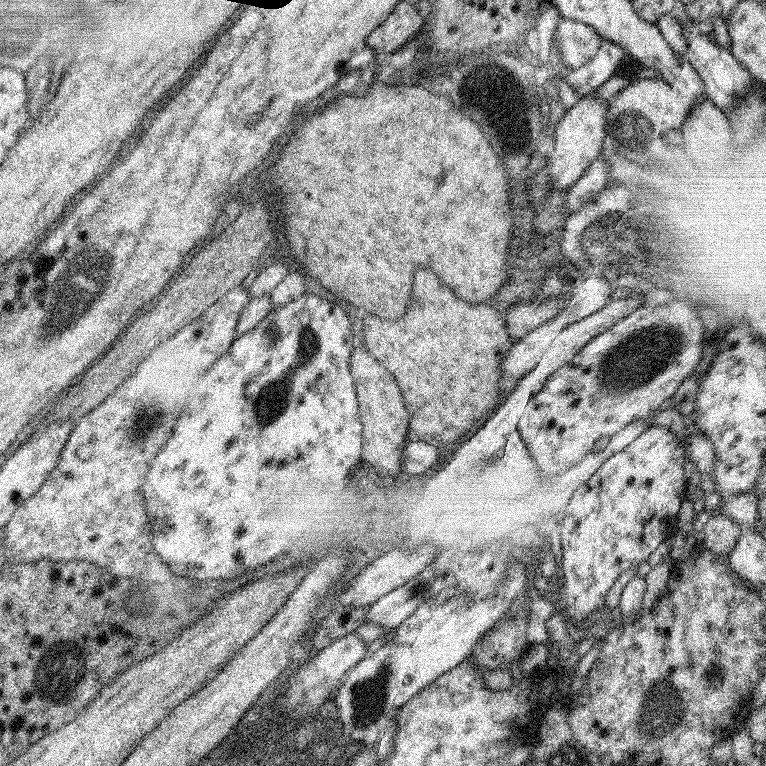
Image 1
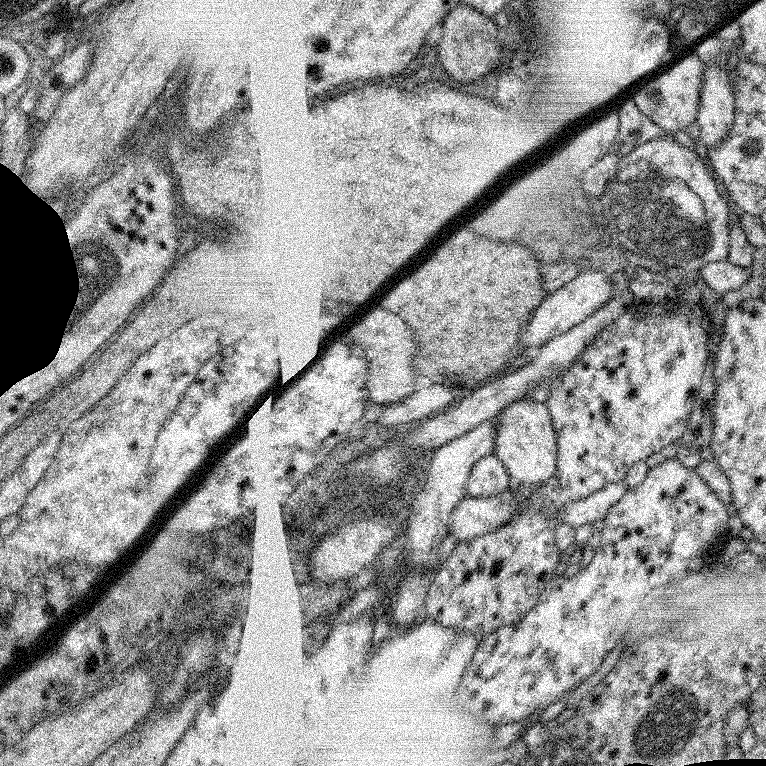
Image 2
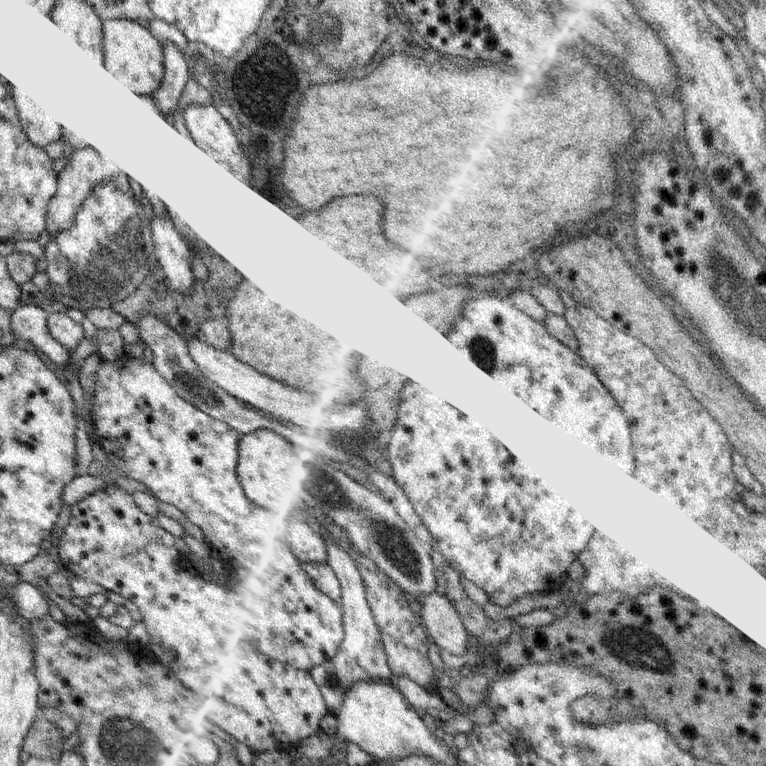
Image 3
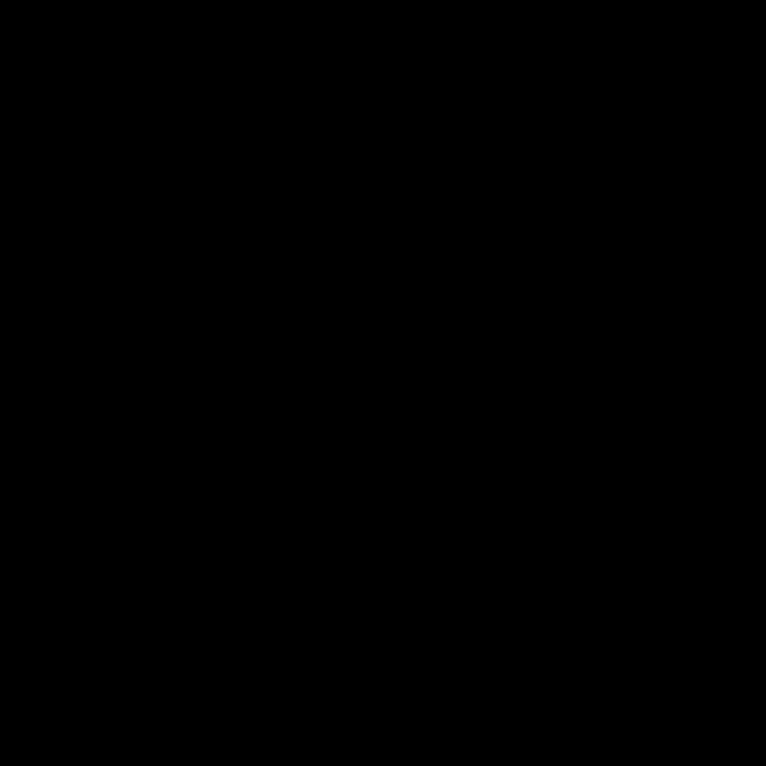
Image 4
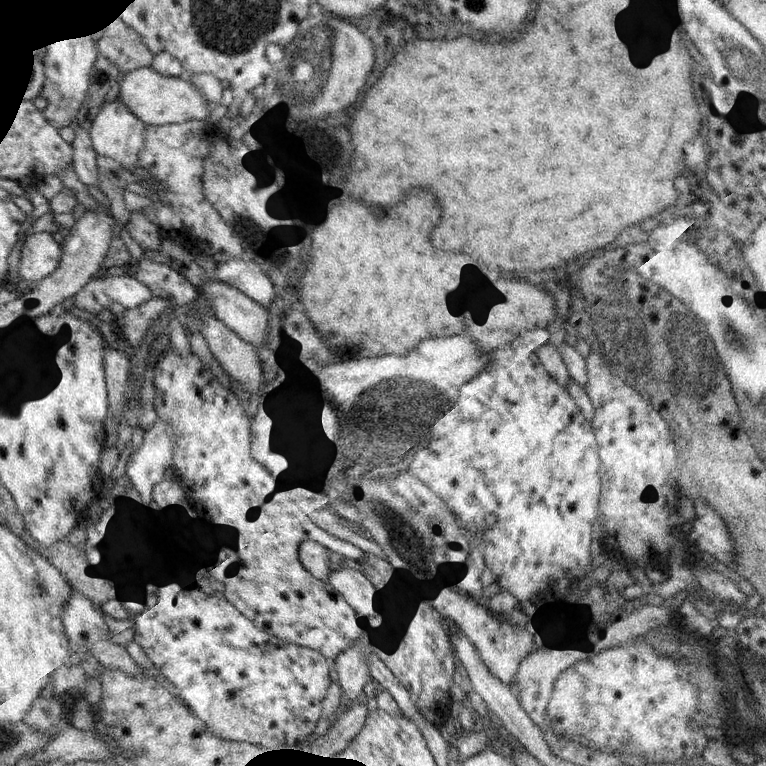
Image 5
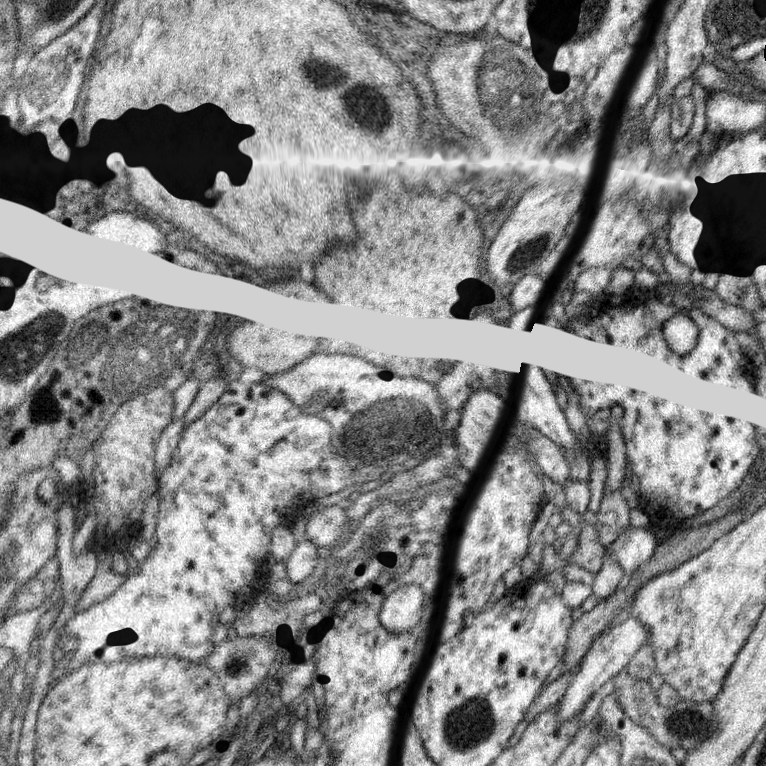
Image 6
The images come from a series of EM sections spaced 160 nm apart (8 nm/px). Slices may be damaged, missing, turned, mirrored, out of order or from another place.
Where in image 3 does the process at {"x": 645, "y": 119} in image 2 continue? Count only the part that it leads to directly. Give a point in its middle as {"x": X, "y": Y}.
{"x": 174, "y": 71}

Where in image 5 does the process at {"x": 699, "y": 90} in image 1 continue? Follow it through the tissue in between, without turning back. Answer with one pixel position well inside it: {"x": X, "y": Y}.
{"x": 160, "y": 101}

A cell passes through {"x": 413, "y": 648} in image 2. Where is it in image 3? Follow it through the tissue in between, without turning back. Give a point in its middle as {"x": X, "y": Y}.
{"x": 376, "y": 717}

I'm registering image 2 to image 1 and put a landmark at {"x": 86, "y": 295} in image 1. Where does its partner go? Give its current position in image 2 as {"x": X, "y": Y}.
{"x": 99, "y": 280}

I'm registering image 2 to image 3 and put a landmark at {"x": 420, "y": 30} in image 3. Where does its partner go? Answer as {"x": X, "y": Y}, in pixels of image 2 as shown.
{"x": 406, "y": 52}

